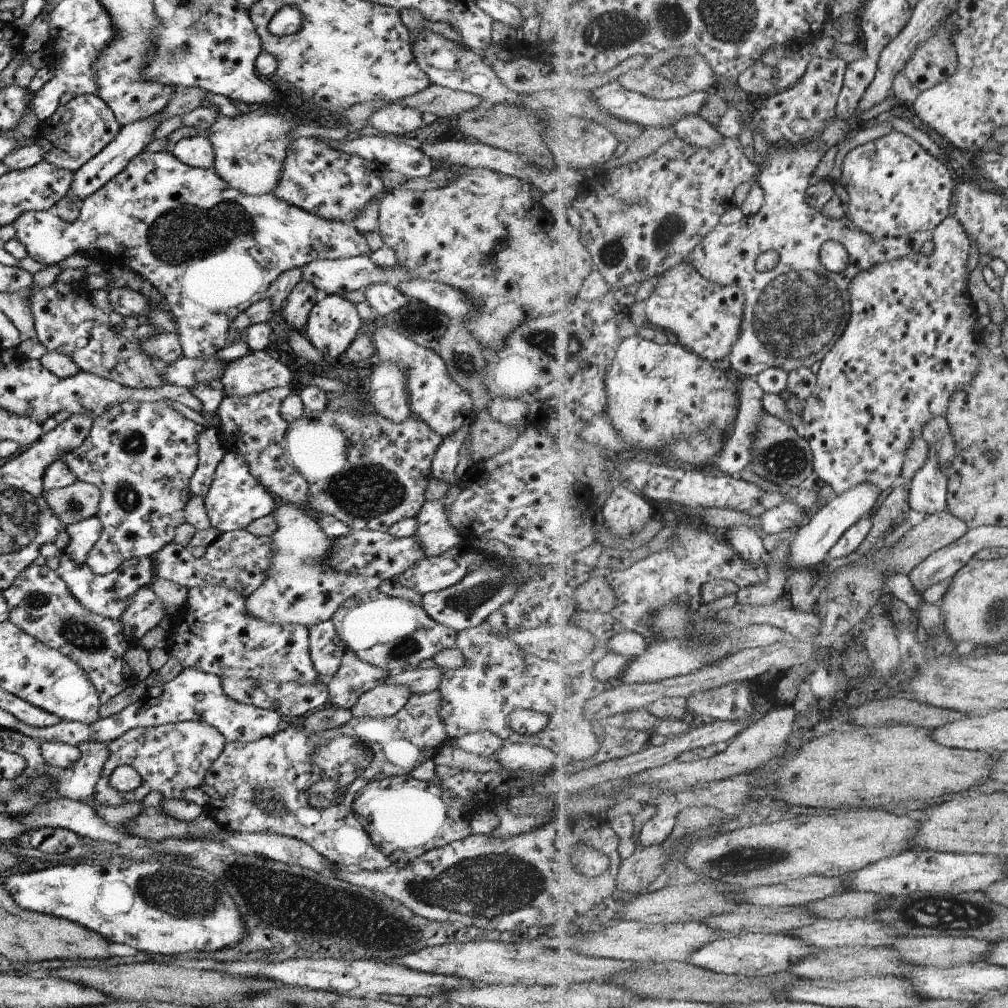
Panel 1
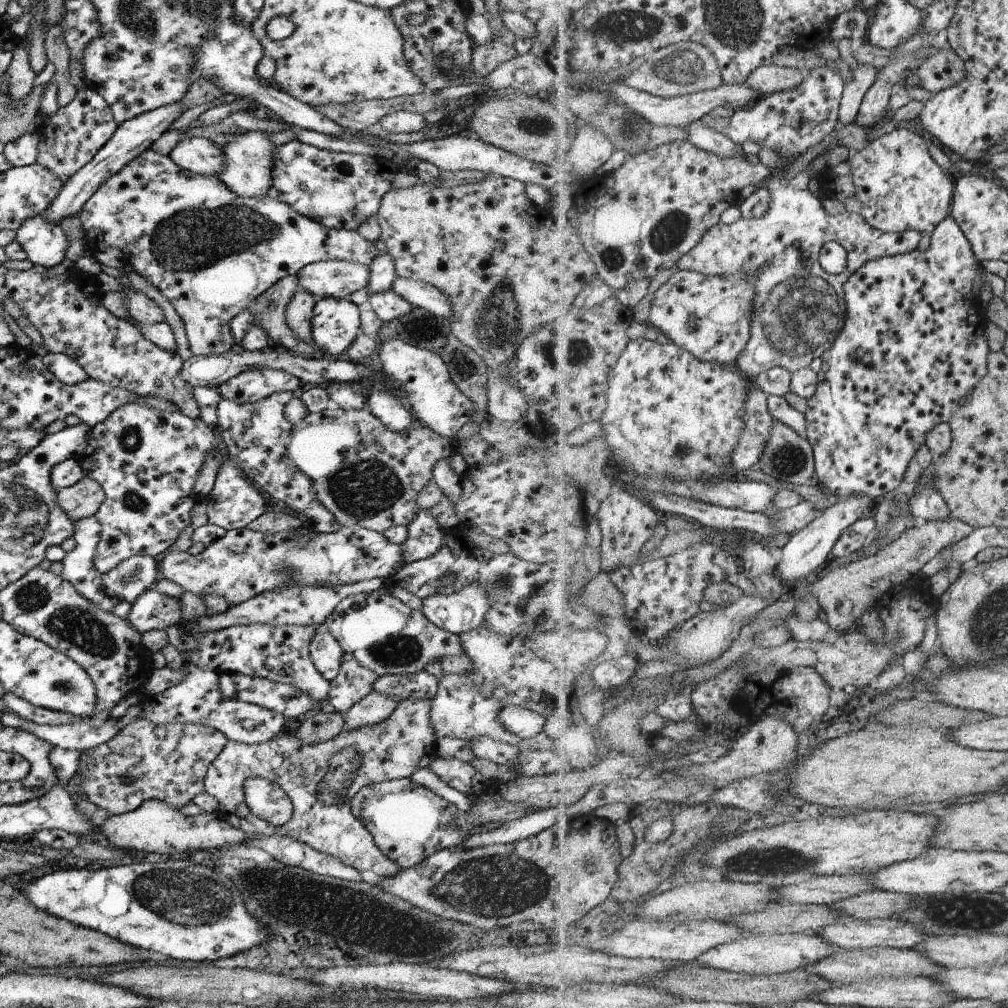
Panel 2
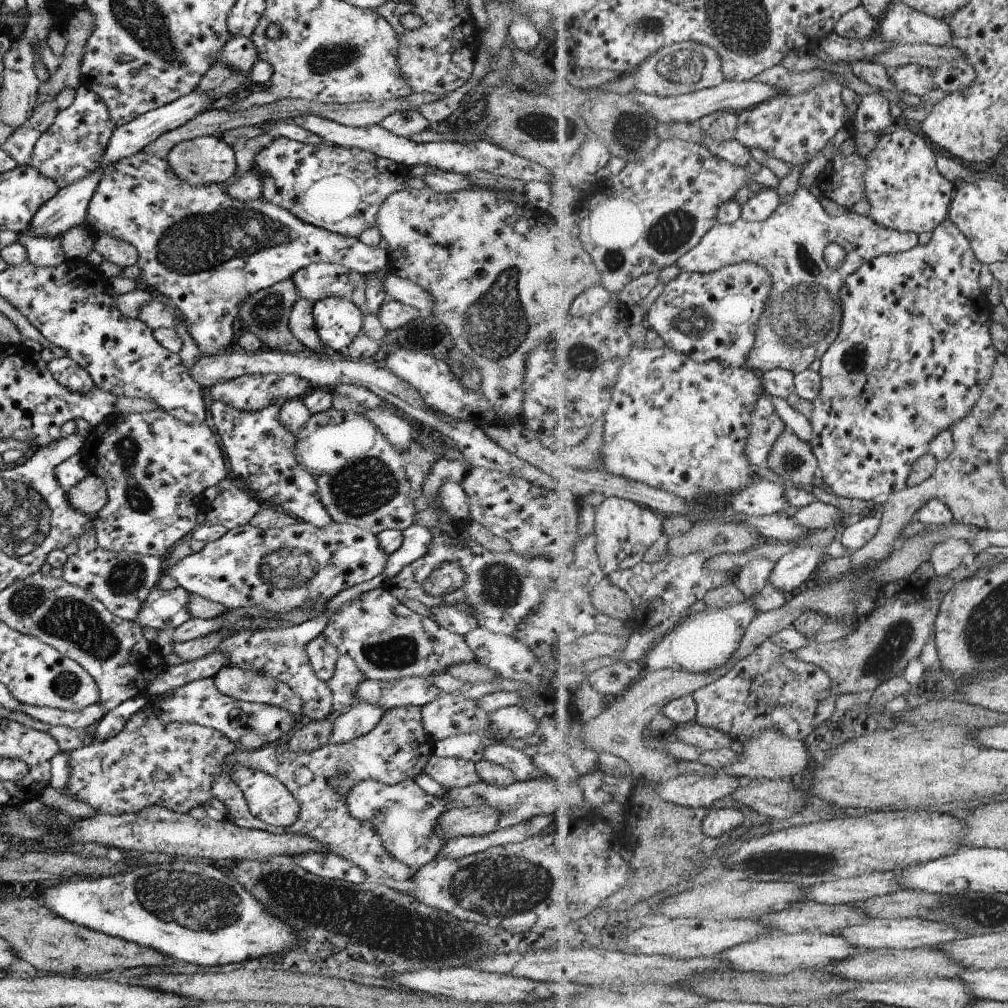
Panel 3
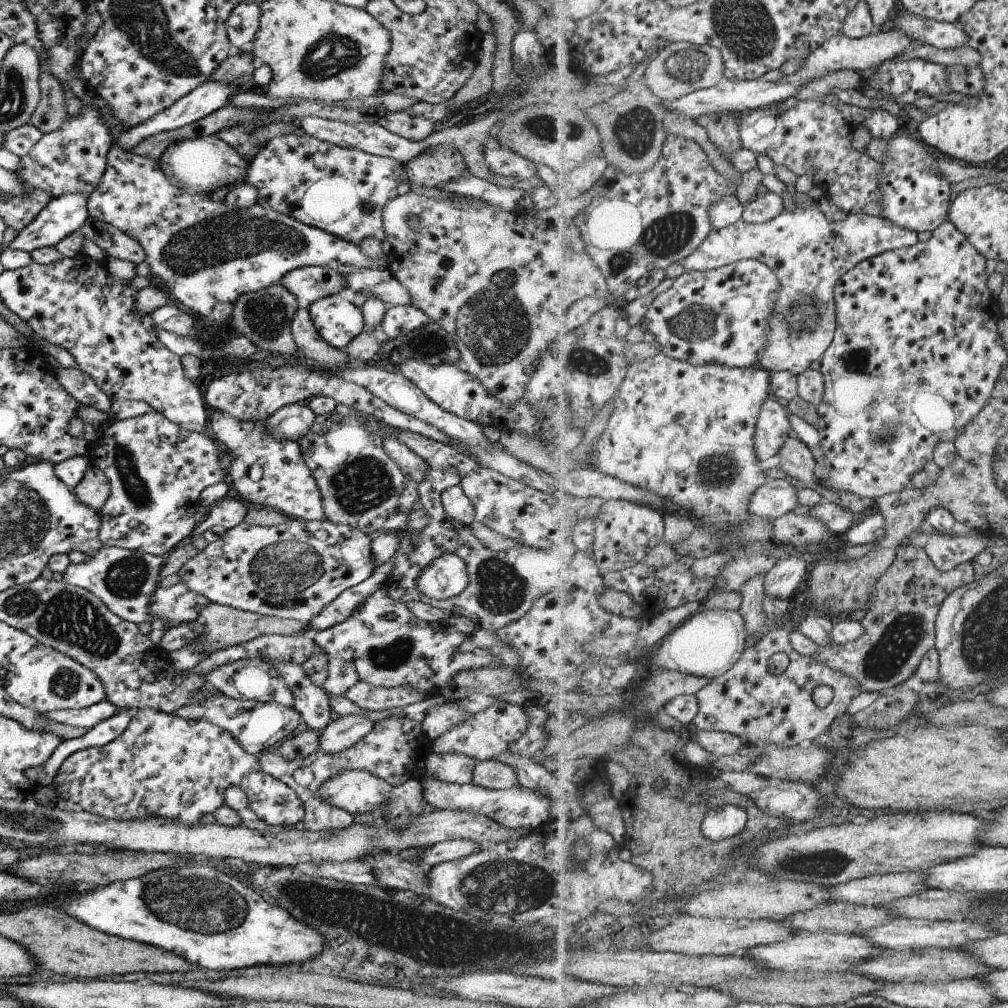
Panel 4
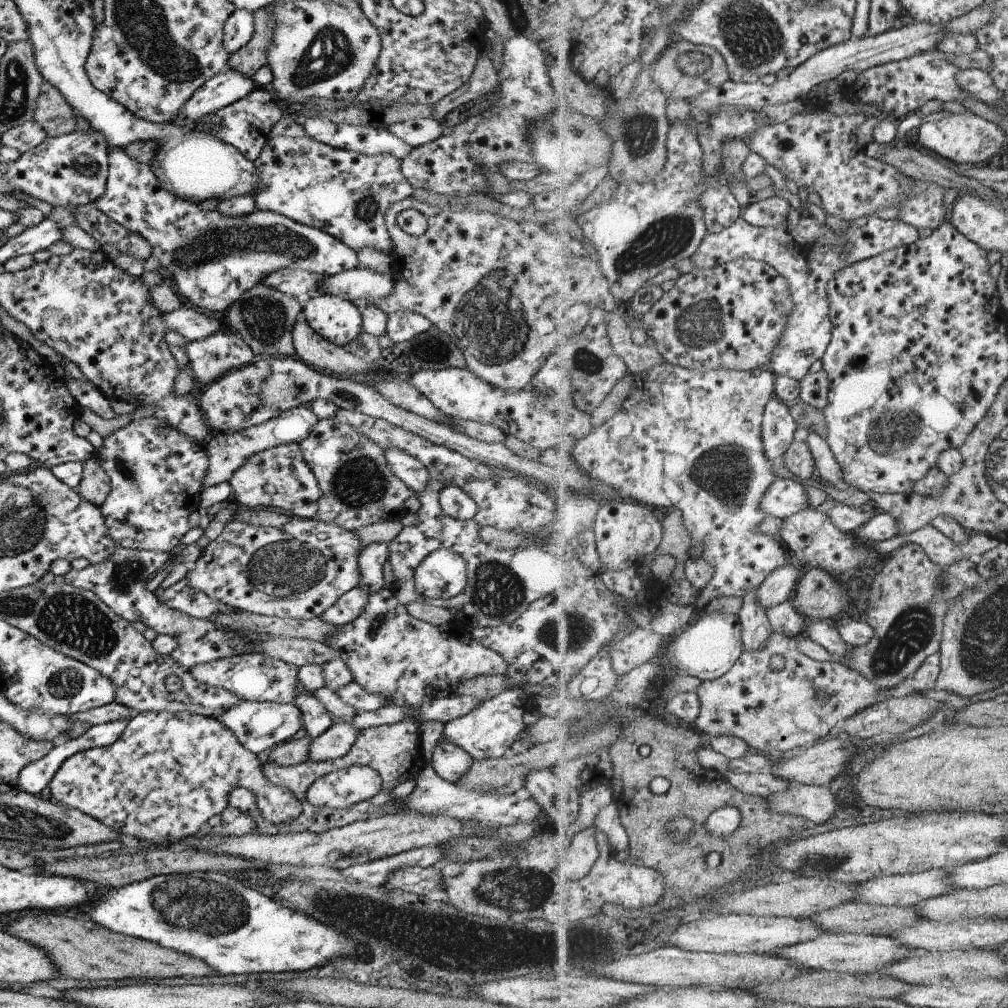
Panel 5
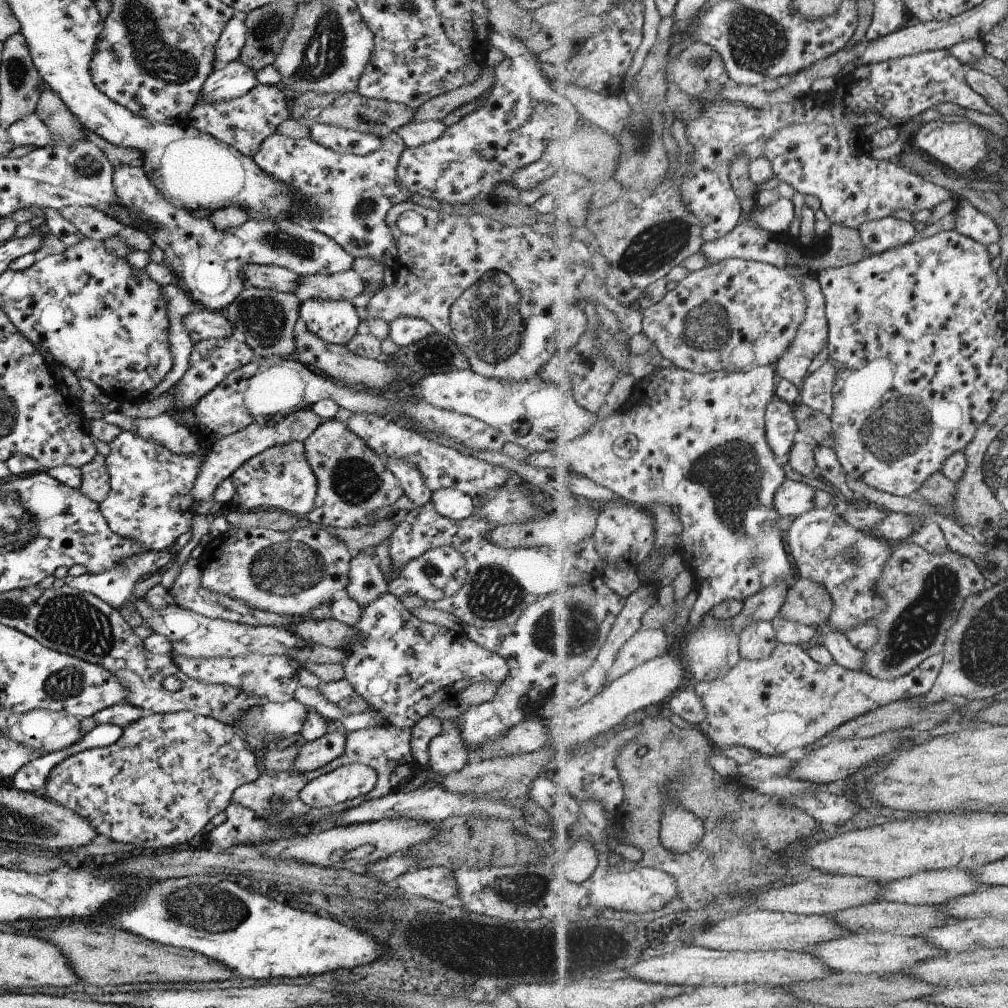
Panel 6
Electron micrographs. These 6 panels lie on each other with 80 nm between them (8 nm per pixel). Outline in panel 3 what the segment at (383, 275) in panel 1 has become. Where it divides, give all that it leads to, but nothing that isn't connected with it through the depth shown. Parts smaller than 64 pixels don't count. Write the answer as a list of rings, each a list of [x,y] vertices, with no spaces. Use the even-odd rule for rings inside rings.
[[[331,263],[308,264],[296,270],[290,279],[298,298],[312,303],[325,297],[342,297],[363,283],[363,275]]]

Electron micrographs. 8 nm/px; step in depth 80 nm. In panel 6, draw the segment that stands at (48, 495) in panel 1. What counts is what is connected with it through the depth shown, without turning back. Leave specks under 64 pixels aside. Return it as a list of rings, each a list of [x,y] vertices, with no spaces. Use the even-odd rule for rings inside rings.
[[[96,455],[83,466],[80,466],[79,490],[93,502],[99,504],[105,500],[110,489],[110,480],[105,468],[104,456]]]

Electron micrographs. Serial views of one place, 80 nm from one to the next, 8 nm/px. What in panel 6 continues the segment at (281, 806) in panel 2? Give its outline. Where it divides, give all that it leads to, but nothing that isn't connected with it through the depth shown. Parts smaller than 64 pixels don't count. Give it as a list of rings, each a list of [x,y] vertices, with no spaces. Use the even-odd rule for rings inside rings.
[[[179,711],[176,713],[155,713],[144,714],[135,722],[128,724],[122,729],[121,736],[109,746],[95,747],[87,749],[74,755],[68,756],[59,764],[56,764],[47,775],[44,782],[45,794],[49,800],[59,803],[62,807],[75,812],[81,818],[93,827],[96,834],[101,834],[105,838],[109,838],[115,842],[131,842],[136,848],[171,848],[178,844],[187,842],[197,833],[203,833],[209,827],[209,820],[221,810],[225,810],[226,806],[231,802],[232,792],[241,785],[248,786],[258,776],[257,768],[255,768],[255,756],[246,746],[244,740],[234,731],[232,726],[223,724],[211,717],[203,715],[195,715],[189,711]]]

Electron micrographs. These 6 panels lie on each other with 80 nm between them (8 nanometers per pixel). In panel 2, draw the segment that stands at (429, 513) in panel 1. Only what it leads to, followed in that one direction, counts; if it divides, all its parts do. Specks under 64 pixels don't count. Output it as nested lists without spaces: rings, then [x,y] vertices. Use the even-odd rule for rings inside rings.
[[[425,509],[419,510],[406,531],[405,540],[400,544],[401,565],[431,556],[441,546],[446,532]]]

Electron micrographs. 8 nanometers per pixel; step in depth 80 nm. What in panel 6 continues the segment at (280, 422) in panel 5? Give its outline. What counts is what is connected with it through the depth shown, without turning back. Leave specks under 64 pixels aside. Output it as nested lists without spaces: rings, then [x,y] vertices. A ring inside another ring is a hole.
[[[310,407],[293,411],[289,416],[282,417],[281,420],[269,422],[265,425],[250,424],[243,430],[227,435],[214,442],[209,450],[205,450],[204,461],[200,464],[199,472],[195,477],[192,496],[192,514],[201,514],[208,517],[208,510],[214,506],[213,493],[217,485],[248,458],[259,454],[262,450],[288,443],[289,441],[301,441],[313,432],[323,422]]]

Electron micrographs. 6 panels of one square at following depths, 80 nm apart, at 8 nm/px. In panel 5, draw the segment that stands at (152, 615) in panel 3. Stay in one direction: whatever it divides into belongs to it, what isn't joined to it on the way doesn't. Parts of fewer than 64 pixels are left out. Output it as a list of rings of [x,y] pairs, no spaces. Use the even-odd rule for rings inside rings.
[[[185,577],[161,590],[157,600],[171,610],[181,611],[198,619],[209,619],[216,615],[230,615],[239,611],[220,600],[210,599],[204,592],[195,592],[189,588]]]

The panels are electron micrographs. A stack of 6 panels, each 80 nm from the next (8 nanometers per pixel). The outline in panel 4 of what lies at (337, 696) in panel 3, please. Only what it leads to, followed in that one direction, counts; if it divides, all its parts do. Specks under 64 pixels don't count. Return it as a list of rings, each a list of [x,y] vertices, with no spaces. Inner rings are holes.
[[[329,657],[326,662],[326,677],[321,684],[325,693],[343,697],[343,693],[358,681],[352,663],[335,657]]]

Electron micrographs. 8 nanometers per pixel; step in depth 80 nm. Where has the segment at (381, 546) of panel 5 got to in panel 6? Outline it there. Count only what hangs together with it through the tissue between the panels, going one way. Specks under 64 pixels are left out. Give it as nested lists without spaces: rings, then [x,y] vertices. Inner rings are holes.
[[[373,550],[358,554],[349,561],[344,589],[361,610],[387,592],[386,581],[377,567]]]

